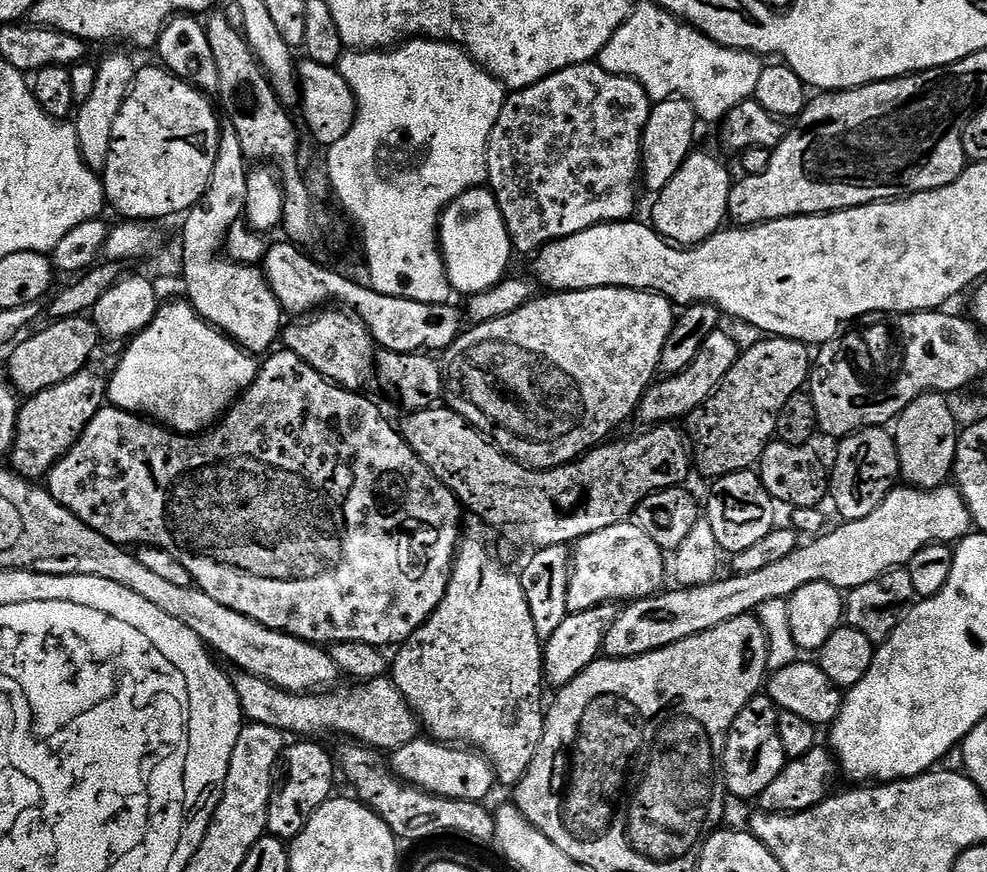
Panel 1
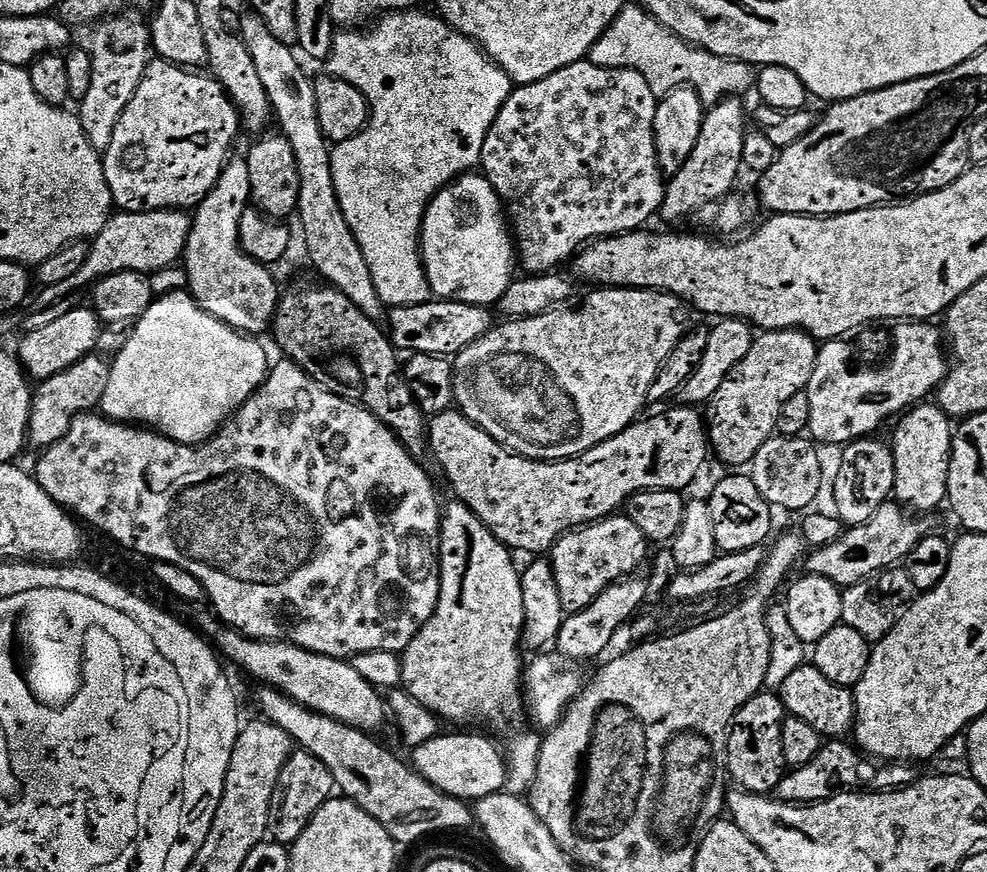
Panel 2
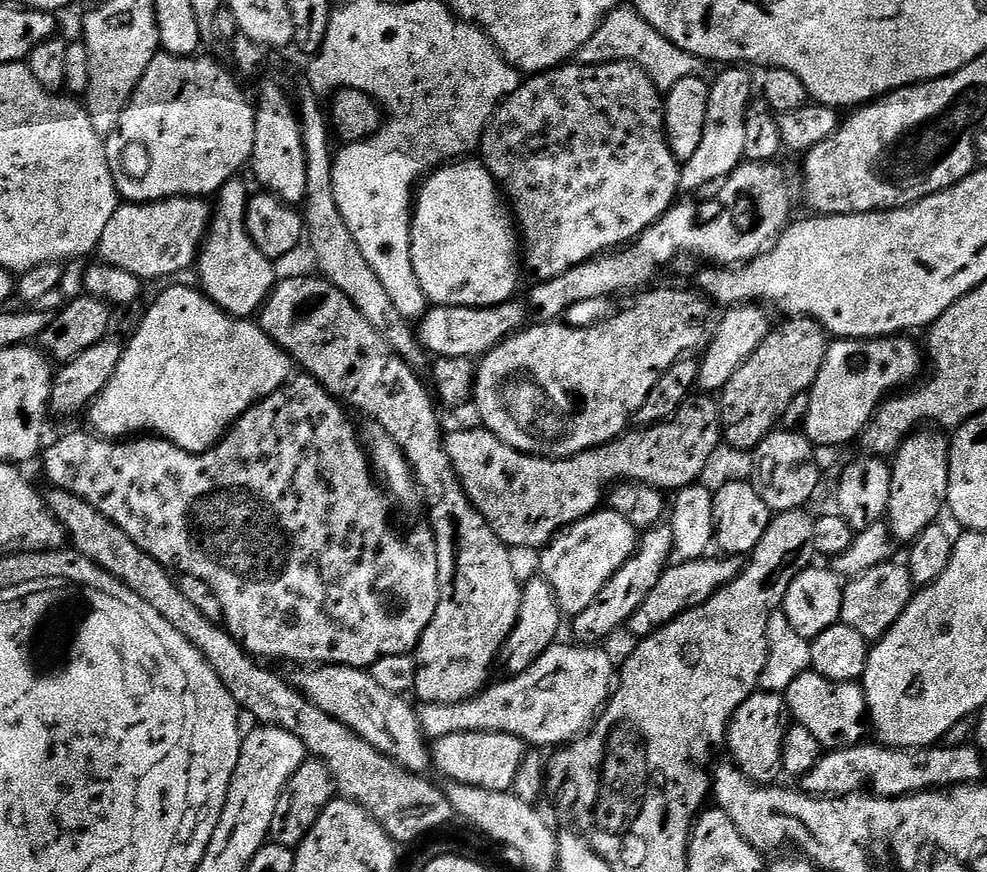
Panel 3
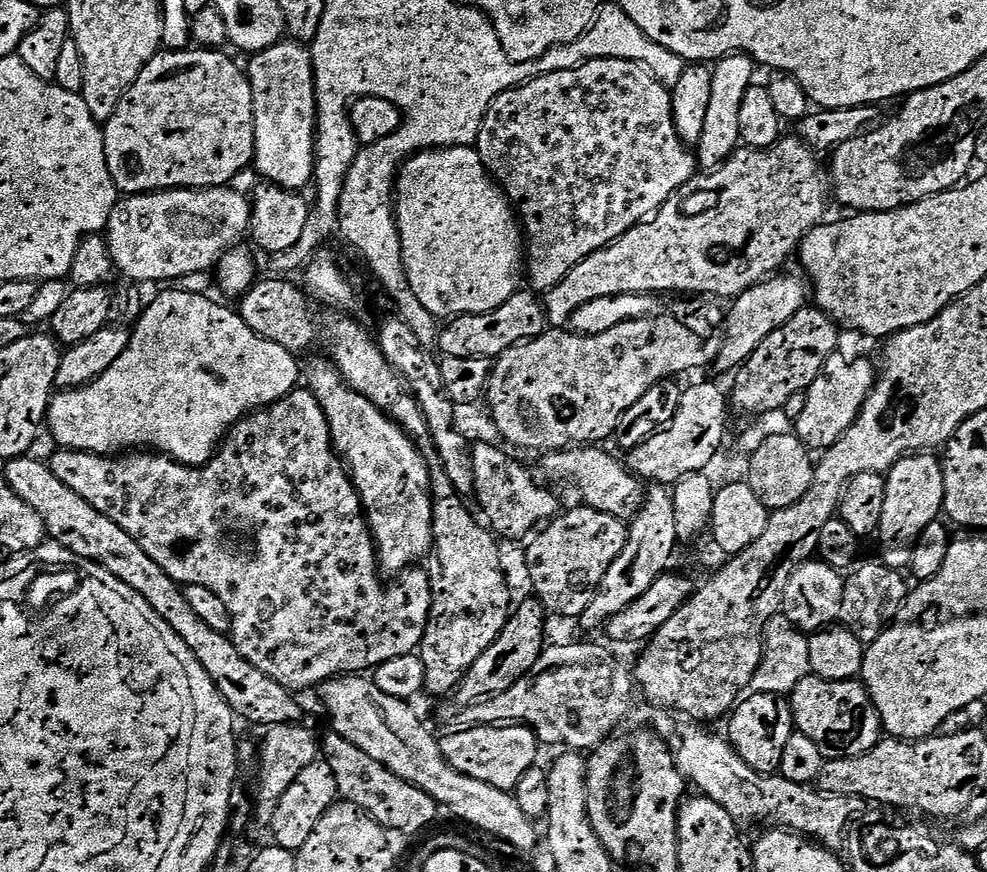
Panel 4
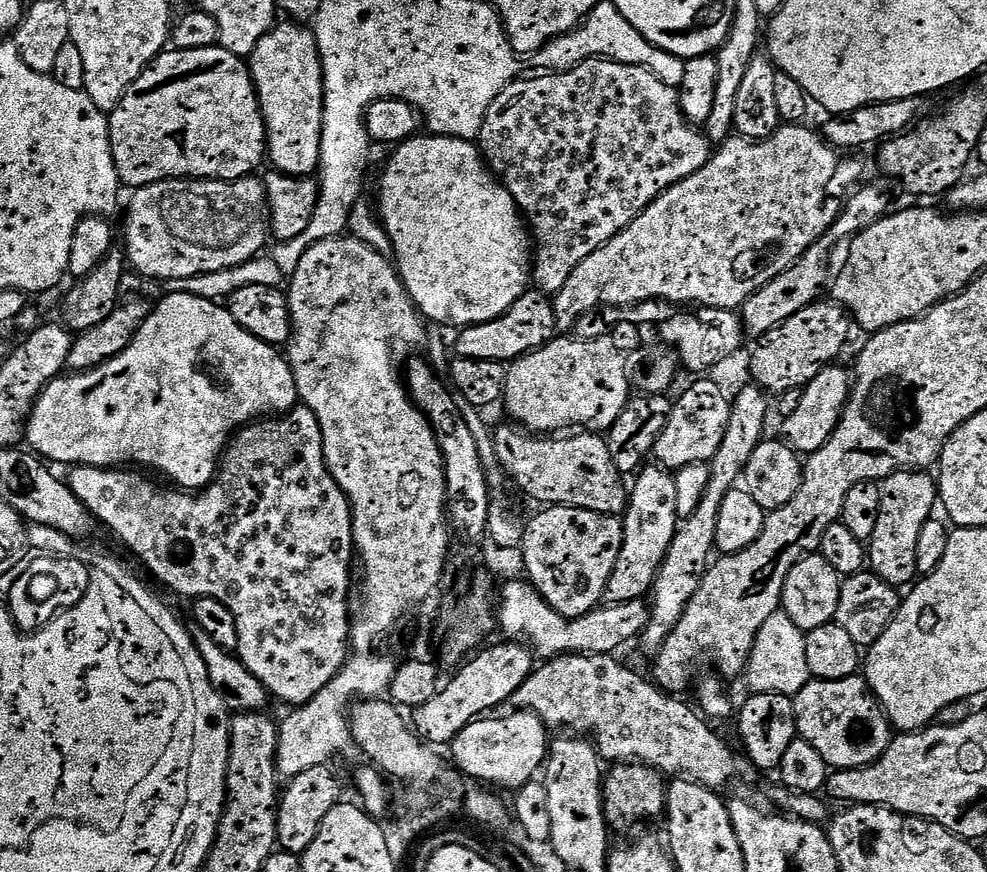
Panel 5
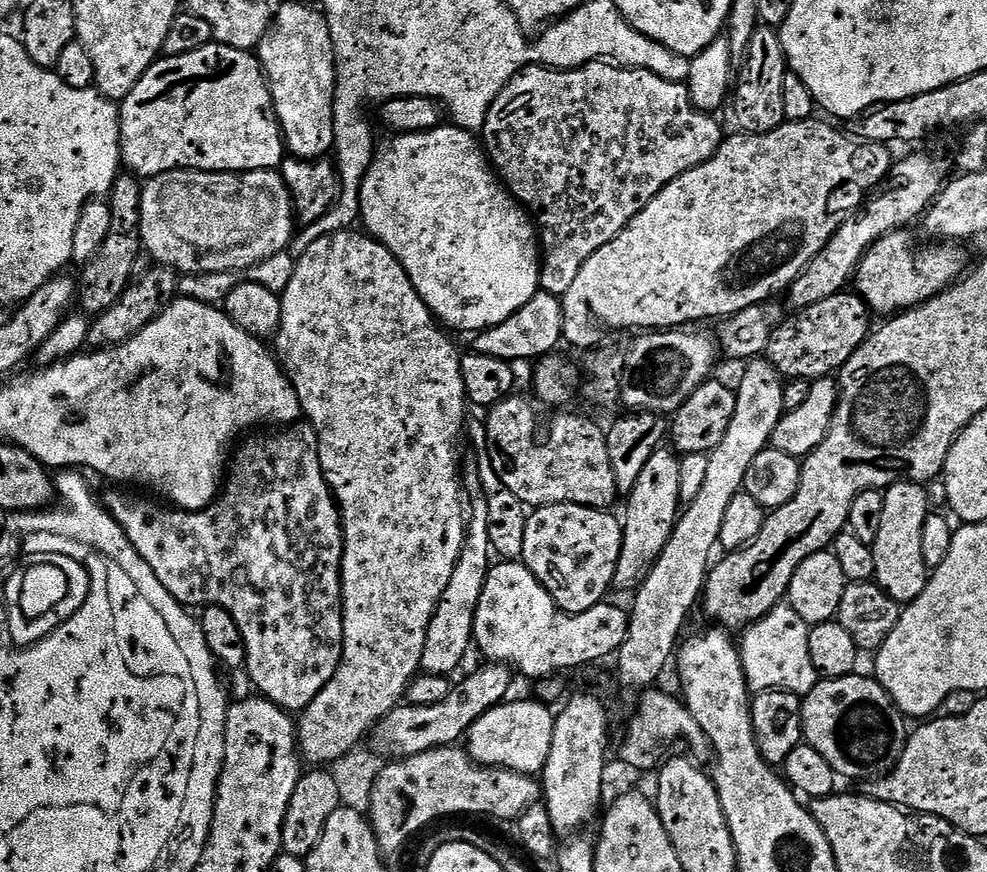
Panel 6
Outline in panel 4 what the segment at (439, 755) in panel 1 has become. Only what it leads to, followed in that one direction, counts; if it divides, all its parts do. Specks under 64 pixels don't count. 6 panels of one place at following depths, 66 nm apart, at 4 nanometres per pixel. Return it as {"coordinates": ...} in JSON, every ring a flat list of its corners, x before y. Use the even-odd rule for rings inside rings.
{"coordinates":[[505,724,498,728,475,728,461,732,449,731,448,736,439,737,440,749,462,774,470,778,478,778,478,782,486,782,503,792,515,793,518,782,522,782,522,774,537,763,536,748,538,741,531,728,523,724]]}

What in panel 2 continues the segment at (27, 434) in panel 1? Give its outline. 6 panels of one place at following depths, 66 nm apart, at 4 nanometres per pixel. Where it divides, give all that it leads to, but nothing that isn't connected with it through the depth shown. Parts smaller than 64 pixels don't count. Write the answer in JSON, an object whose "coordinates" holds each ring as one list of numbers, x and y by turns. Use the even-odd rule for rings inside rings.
{"coordinates":[[93,354,82,358,82,362,78,362,70,370,66,370,62,374,54,374,54,378,43,381,32,400,32,418,28,424,31,447,34,446,36,450,43,450,49,448,51,444,57,444,70,430,70,426,75,422,77,416,99,409,100,399,106,394,106,386,110,382,111,377,111,363,107,359,104,361,100,354]]}

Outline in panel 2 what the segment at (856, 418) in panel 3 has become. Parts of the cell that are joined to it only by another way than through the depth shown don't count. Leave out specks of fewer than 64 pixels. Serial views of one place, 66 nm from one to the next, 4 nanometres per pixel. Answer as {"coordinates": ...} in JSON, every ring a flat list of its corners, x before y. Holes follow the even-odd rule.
{"coordinates":[[900,322,895,325,900,331,900,344,896,344,896,364,888,368,888,372,880,372,880,376,868,376,868,372,860,372,856,364,852,364,852,356,848,356,848,348,844,348,844,338,830,340,819,345,818,362,814,366,814,374,807,386,810,398,810,422,807,435,817,445,840,444,847,446,853,440,871,437,880,428,880,423,887,416,899,417,909,408,927,401,928,396,937,391,950,371,950,362,946,360,944,348,940,344,942,332,932,322]]}

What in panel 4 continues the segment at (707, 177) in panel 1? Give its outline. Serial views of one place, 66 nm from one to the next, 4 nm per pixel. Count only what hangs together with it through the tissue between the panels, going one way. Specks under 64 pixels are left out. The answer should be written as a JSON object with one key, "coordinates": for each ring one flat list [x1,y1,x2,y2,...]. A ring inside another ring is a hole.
{"coordinates":[[737,54,723,56,715,61,710,82,710,102,706,109,706,122,702,125,702,138,694,151,699,167,704,170,721,168,728,159,741,147,742,134,742,100,746,98,746,90,750,90,757,79,758,65,751,56]]}

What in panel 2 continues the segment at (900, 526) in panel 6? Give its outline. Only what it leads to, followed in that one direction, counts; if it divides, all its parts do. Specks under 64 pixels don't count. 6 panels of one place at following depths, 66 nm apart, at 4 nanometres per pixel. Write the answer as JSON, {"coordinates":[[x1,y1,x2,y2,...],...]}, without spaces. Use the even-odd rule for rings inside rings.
{"coordinates":[[921,402,903,413,895,424,896,433,890,439,896,467,895,499,913,513,932,512,940,503,945,503,948,495,948,463,952,457,953,421,940,409,939,403]]}

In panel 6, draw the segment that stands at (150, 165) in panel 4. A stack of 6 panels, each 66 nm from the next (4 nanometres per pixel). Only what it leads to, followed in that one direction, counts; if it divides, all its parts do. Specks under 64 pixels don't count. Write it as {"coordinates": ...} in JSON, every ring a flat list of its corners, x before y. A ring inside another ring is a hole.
{"coordinates":[[210,43,202,46,202,50,194,50,181,56,164,56,157,59,142,74,142,78,130,90,130,94,119,105,120,110,120,158,123,167,137,178,151,178,158,174,166,174,179,168,193,168,203,172,253,172,254,170,276,170,286,159,284,136,280,133,280,124,276,120,276,112,272,108,272,99,268,83,259,59,252,52,243,52,225,44]]}

